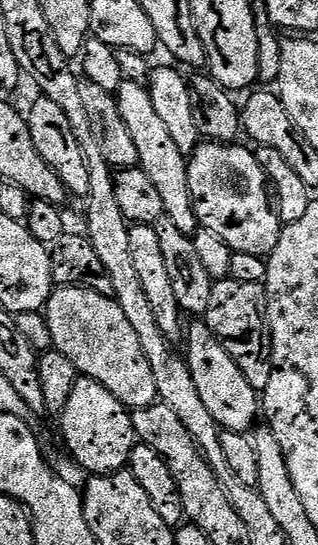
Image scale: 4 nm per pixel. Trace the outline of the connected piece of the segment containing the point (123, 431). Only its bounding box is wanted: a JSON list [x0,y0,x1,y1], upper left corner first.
[60,377,136,475]

